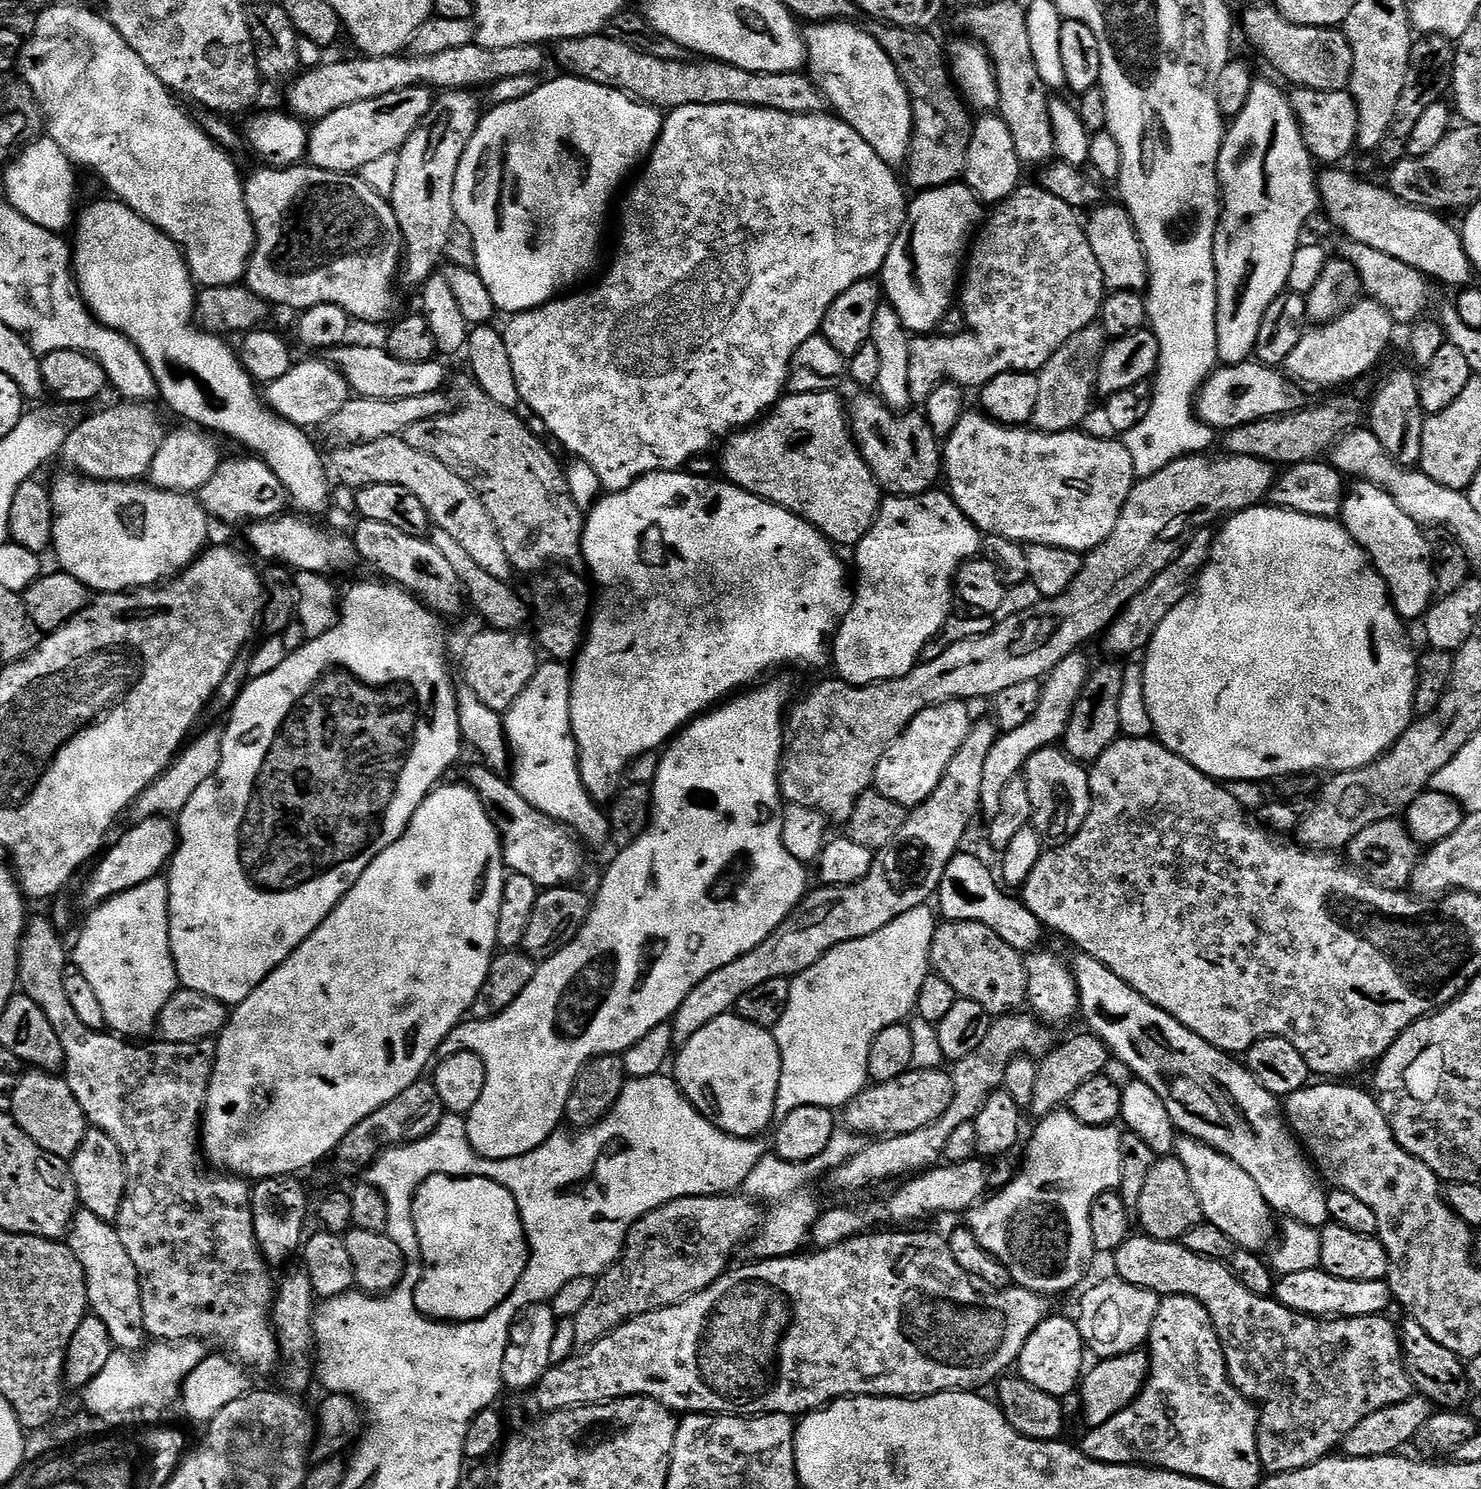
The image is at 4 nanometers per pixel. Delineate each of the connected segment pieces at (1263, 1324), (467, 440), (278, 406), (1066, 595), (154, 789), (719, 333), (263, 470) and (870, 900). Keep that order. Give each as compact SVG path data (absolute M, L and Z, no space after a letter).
M1143 1234L1129 1235L1128 1240L1122 1242L1122 1246L1118 1246L1118 1250L1114 1253L1114 1260L1116 1260L1115 1275L1119 1279L1130 1282L1139 1288L1148 1288L1161 1298L1166 1296L1189 1296L1198 1302L1202 1302L1202 1306L1206 1306L1206 1310L1212 1319L1214 1330L1220 1339L1222 1354L1224 1355L1224 1361L1228 1364L1228 1377L1232 1379L1232 1385L1249 1402L1259 1407L1260 1424L1256 1427L1256 1441L1258 1442L1260 1467L1265 1473L1293 1472L1294 1470L1302 1470L1311 1464L1317 1464L1325 1456L1333 1455L1334 1450L1339 1449L1343 1445L1346 1434L1350 1434L1350 1430L1354 1430L1354 1426L1358 1426L1358 1422L1362 1422L1362 1418L1370 1418L1370 1414L1374 1414L1386 1406L1394 1406L1395 1404L1406 1402L1414 1394L1412 1380L1408 1377L1408 1371L1404 1365L1404 1351L1400 1349L1400 1334L1397 1325L1395 1323L1392 1325L1388 1321L1389 1317L1387 1315L1363 1316L1362 1318L1317 1318L1315 1316L1307 1316L1282 1306L1274 1298L1259 1296L1250 1290L1246 1290L1244 1283L1239 1280L1236 1273L1232 1271L1225 1261L1211 1260L1205 1256L1194 1254L1190 1250L1186 1250L1183 1243L1180 1242L1156 1240L1152 1236L1145 1236Z
M469 383L464 392L464 401L450 414L430 418L426 422L414 422L410 430L402 434L402 438L414 450L425 452L428 456L438 458L442 466L450 466L462 482L466 482L476 492L476 497L486 506L486 514L494 522L498 530L498 538L502 538L502 547L506 549L506 558L510 558L513 569L517 573L532 572L540 574L549 567L553 560L556 566L572 566L575 560L581 559L582 538L584 537L585 513L580 513L576 500L572 497L572 488L556 461L556 456L516 417L511 408L498 406L476 383Z
M327 359L304 360L293 363L291 370L278 382L267 385L266 403L273 412L276 412L284 420L305 430L312 427L323 426L346 402L350 399L350 389L346 378L337 368L332 367Z
M1197 454L1178 458L1174 462L1162 466L1162 470L1158 470L1158 474L1150 474L1149 476L1137 479L1126 498L1126 506L1122 506L1122 514L1118 518L1118 526L1114 526L1114 530L1110 534L1110 538L1106 538L1106 542L1102 542L1097 548L1092 549L1091 552L1084 556L1084 565L1078 574L1078 578L1074 578L1074 582L1070 582L1070 586L1062 594L1041 599L1040 603L1034 605L1032 609L1028 609L1024 613L1016 614L1005 621L997 623L992 631L987 632L985 636L975 636L969 640L954 642L954 646L950 646L950 650L945 650L939 658L934 658L934 662L921 662L916 665L914 670L910 670L910 674L906 674L902 678L894 678L886 682L878 682L877 684L867 684L865 688L856 688L839 678L822 681L805 700L800 700L797 704L795 701L787 713L786 727L784 729L784 758L780 765L781 797L788 804L797 804L798 806L806 806L810 810L818 810L829 821L835 822L835 820L840 820L840 822L847 822L854 810L854 806L858 802L858 798L873 787L876 771L878 770L878 762L882 762L882 754L886 754L886 750L890 750L890 746L902 734L902 730L906 730L906 726L910 726L912 719L918 714L922 714L922 710L926 710L935 704L941 704L947 700L973 702L972 700L980 700L983 696L995 698L1002 690L1007 690L1010 686L1018 686L1018 682L1043 681L1049 672L1056 669L1058 662L1062 662L1062 658L1066 658L1071 652L1081 651L1085 647L1083 644L1087 640L1094 639L1096 635L1097 639L1101 634L1107 632L1111 624L1115 622L1117 616L1123 612L1124 606L1129 604L1142 589L1150 586L1153 578L1162 570L1166 570L1166 566L1172 559L1185 548L1186 538L1195 536L1198 530L1211 529L1213 527L1211 524L1216 519L1219 521L1229 514L1245 512L1248 508L1263 505L1272 491L1277 475L1277 465L1272 464L1269 460L1254 458L1253 456L1220 454L1220 457L1215 460L1212 454Z
M220 726L208 728L196 741L194 740L173 759L164 773L136 799L130 809L133 821L149 820L152 816L175 817L186 806L186 802L190 802L190 798L194 798L198 786L202 786L202 782L206 782L209 778L214 778L214 774L218 770L218 762L222 762L224 728Z
M741 104L682 106L681 108L671 109L664 116L664 125L660 131L660 136L656 139L656 144L652 147L652 151L647 157L639 176L640 181L629 190L628 197L624 200L624 209L620 212L620 245L616 248L616 257L613 258L608 273L589 292L576 290L571 294L561 295L548 304L543 304L541 308L531 308L529 312L515 313L509 319L512 321L506 326L503 325L502 328L504 341L506 342L506 354L510 354L510 367L514 370L514 382L518 382L518 394L523 407L525 409L528 407L548 427L549 434L566 451L573 452L582 463L589 464L592 467L593 474L600 479L600 484L604 487L603 491L608 494L626 490L635 480L642 478L648 472L675 472L683 469L688 466L688 463L695 456L710 451L712 447L715 449L721 441L731 436L732 433L739 432L740 429L755 424L757 420L771 412L785 395L788 387L788 371L798 346L802 346L802 342L806 342L806 338L815 336L821 331L826 318L826 310L830 310L832 303L842 294L846 294L846 290L850 290L850 286L854 286L863 280L873 279L883 269L886 254L890 254L890 246L894 246L894 238L900 232L900 227L904 225L906 211L905 189L902 187L901 177L899 180L896 177L899 175L894 169L886 162L882 162L882 158L878 158L878 154L874 154L874 150L870 150L870 142L866 142L866 138L862 138L862 134L858 134L846 121L832 114L818 112L814 114L790 114L782 110L766 110L765 108L742 106Z
M243 455L234 460L221 459L218 470L214 470L210 477L210 482L200 488L198 499L208 511L209 517L213 521L225 520L228 524L243 525L245 522L257 520L275 520L277 516L285 515L289 498L274 470L270 470L268 463L255 455Z
M977 719L973 723L970 734L966 734L966 742L962 742L962 750L958 750L958 754L954 754L954 762L946 766L946 774L942 782L938 782L938 790L934 790L926 802L909 811L896 840L873 855L870 874L866 874L862 882L854 882L850 886L813 887L786 922L782 922L782 926L766 938L766 942L745 956L734 958L734 962L722 966L722 970L714 970L714 974L702 978L702 982L686 994L671 1021L677 1045L683 1046L690 1037L698 1034L698 1030L702 1030L702 1026L714 1022L714 1018L729 1015L735 1009L738 998L754 990L754 986L762 986L762 982L783 976L791 978L802 974L802 970L810 970L810 966L834 950L834 946L866 938L882 930L882 926L890 926L894 918L906 914L906 910L925 907L928 899L939 893L946 866L950 866L957 852L961 851L963 844L960 843L972 819L980 812L982 770L998 735L997 725L988 720Z

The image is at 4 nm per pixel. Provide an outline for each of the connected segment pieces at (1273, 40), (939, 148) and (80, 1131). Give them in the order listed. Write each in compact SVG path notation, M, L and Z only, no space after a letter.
M1253 3L1251 8L1243 9L1242 16L1249 42L1268 59L1270 67L1276 68L1281 81L1289 80L1289 85L1298 88L1327 92L1342 92L1349 87L1354 56L1350 42L1339 27L1315 28L1291 24L1271 3Z
M876 22L870 28L872 37L878 41L882 46L882 50L886 50L886 54L890 54L890 58L894 62L894 66L898 70L898 74L902 78L902 82L908 91L908 97L912 103L912 145L908 151L908 163L906 165L906 173L908 172L908 180L906 176L906 184L912 190L927 190L930 188L941 188L947 184L957 183L964 175L964 167L966 166L966 150L970 150L970 138L972 137L972 125L974 123L973 113L970 111L967 104L964 103L964 97L961 96L960 91L956 89L955 84L952 82L952 73L948 70L948 58L946 55L945 45L939 44L931 35L933 34L928 30L917 30L915 28L899 28L893 24L886 24L883 22Z
M43 1070L25 1071L22 1082L18 1082L18 1086L10 1095L12 1098L10 1115L42 1151L70 1158L78 1150L78 1146L82 1146L84 1135L90 1131L90 1125L88 1119L84 1117L82 1106L78 1106L78 1098L74 1098L63 1075Z

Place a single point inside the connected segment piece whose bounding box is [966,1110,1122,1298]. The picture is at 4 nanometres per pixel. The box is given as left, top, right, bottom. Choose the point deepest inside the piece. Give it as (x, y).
(1038, 1226)

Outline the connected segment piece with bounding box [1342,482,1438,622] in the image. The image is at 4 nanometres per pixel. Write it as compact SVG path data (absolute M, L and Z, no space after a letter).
M1356 482L1347 489L1344 497L1342 523L1352 535L1354 542L1368 553L1372 565L1380 572L1386 582L1388 595L1392 597L1392 605L1396 608L1401 620L1419 621L1427 616L1438 596L1436 585L1436 565L1434 548L1428 545L1424 537L1425 529L1400 509L1398 502L1386 494L1386 490L1378 490L1378 486Z

